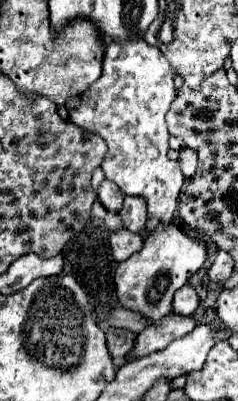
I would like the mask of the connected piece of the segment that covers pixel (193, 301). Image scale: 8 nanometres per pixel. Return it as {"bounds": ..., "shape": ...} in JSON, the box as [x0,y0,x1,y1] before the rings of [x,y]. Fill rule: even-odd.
{"bounds":[174,285,198,317],"shape":[[[184,285],[182,289],[176,291],[176,295],[174,295],[174,313],[188,317],[196,311],[196,307],[198,307],[198,295],[190,285]]]}

